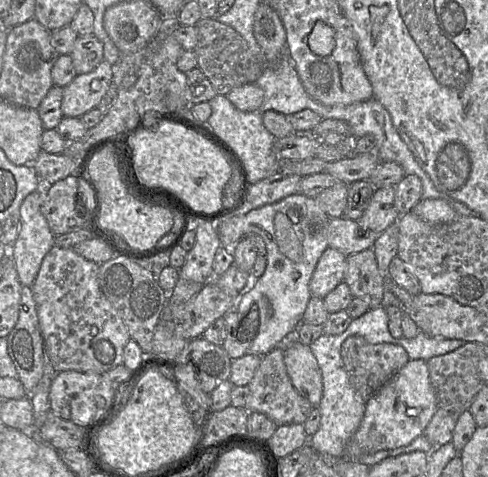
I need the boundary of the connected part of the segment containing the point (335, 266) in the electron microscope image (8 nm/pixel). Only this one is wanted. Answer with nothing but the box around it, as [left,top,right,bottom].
[309,247,347,299]

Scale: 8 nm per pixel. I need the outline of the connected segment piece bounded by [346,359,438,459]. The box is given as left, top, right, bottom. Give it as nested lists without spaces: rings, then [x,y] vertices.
[[[410,360],[365,403],[362,422],[346,451],[346,458],[359,459],[380,450],[407,446],[422,435],[438,409],[431,385],[427,361]]]

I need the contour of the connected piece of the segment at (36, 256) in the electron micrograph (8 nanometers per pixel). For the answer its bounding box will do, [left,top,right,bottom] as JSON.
[9,179,55,286]

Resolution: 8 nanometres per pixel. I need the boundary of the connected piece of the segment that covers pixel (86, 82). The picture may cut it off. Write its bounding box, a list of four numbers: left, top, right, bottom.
[61,60,113,117]

